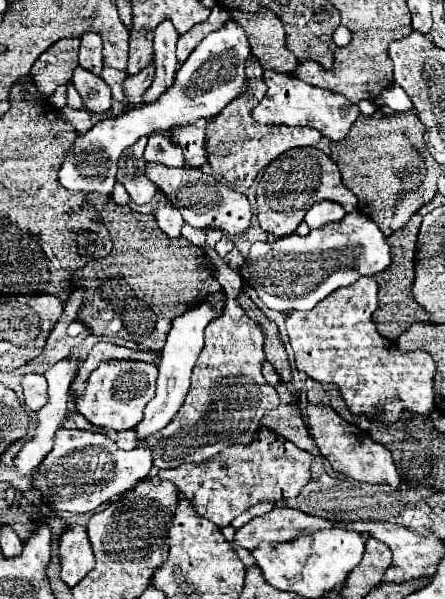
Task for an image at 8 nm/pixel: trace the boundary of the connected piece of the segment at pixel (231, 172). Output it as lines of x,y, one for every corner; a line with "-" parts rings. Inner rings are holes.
217,116
207,124
207,158
215,174
225,178
233,186
249,188
257,174
267,168
279,154
297,148
297,146
315,146
321,140
321,134
317,128
289,128
285,124
265,126
251,120
239,120
239,122
217,122

